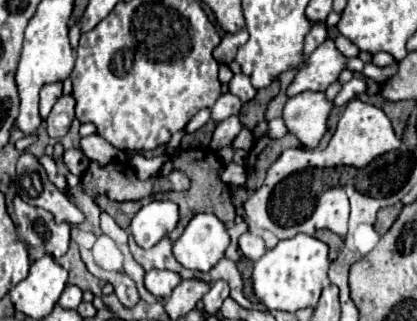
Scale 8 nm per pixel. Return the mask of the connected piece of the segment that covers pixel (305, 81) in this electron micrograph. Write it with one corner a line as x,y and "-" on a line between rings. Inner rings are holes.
326,39
308,57
308,65
304,69
298,69
296,79
288,87
288,97
294,97
302,91
326,91
326,87
334,83
342,73
346,61
348,59
336,49
334,41

